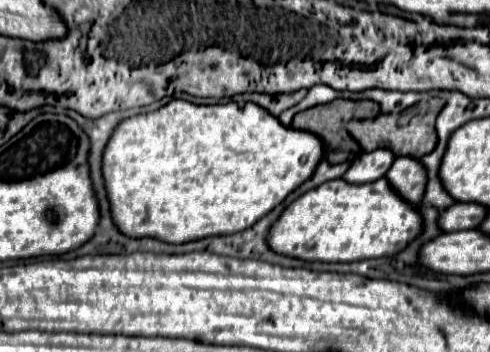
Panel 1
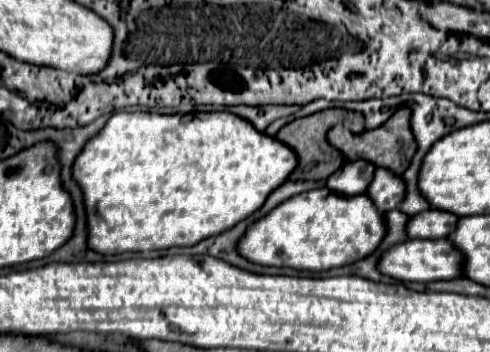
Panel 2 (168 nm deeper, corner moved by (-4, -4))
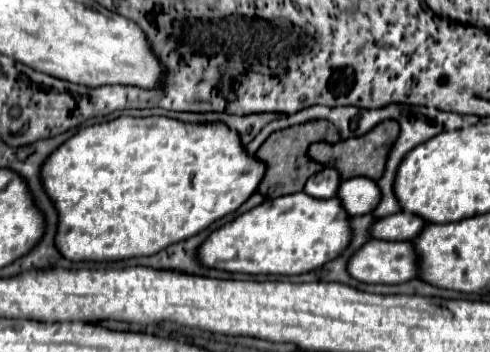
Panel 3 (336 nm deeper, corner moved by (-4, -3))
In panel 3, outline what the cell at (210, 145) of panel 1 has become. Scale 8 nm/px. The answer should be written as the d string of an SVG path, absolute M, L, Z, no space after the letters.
M118 117L108 123L98 123L80 129L74 137L70 137L48 161L44 163L44 189L56 203L56 209L60 213L60 225L58 225L58 235L56 235L56 247L58 251L72 259L72 261L118 261L118 259L130 259L130 257L140 257L140 255L154 255L168 245L174 245L178 241L184 241L192 235L198 235L206 227L210 227L214 221L234 213L242 203L248 201L252 193L256 193L262 177L266 173L266 163L260 161L256 155L250 155L246 147L240 141L240 135L236 129L224 125L222 121L216 123L184 123L168 117Z

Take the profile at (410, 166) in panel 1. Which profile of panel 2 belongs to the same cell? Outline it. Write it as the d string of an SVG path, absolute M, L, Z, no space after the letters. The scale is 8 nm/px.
M378 168L372 176L372 182L368 184L366 194L368 198L372 198L372 202L376 202L376 206L380 206L380 210L388 212L398 208L398 204L404 200L404 190L406 184L402 182L402 178L394 176L386 168Z

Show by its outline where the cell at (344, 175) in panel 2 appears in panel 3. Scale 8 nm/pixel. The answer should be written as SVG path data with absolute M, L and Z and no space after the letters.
M326 167L326 169L322 169L320 173L316 173L308 179L304 191L312 197L318 197L318 199L330 199L330 197L338 195L340 185L342 185L340 171Z

